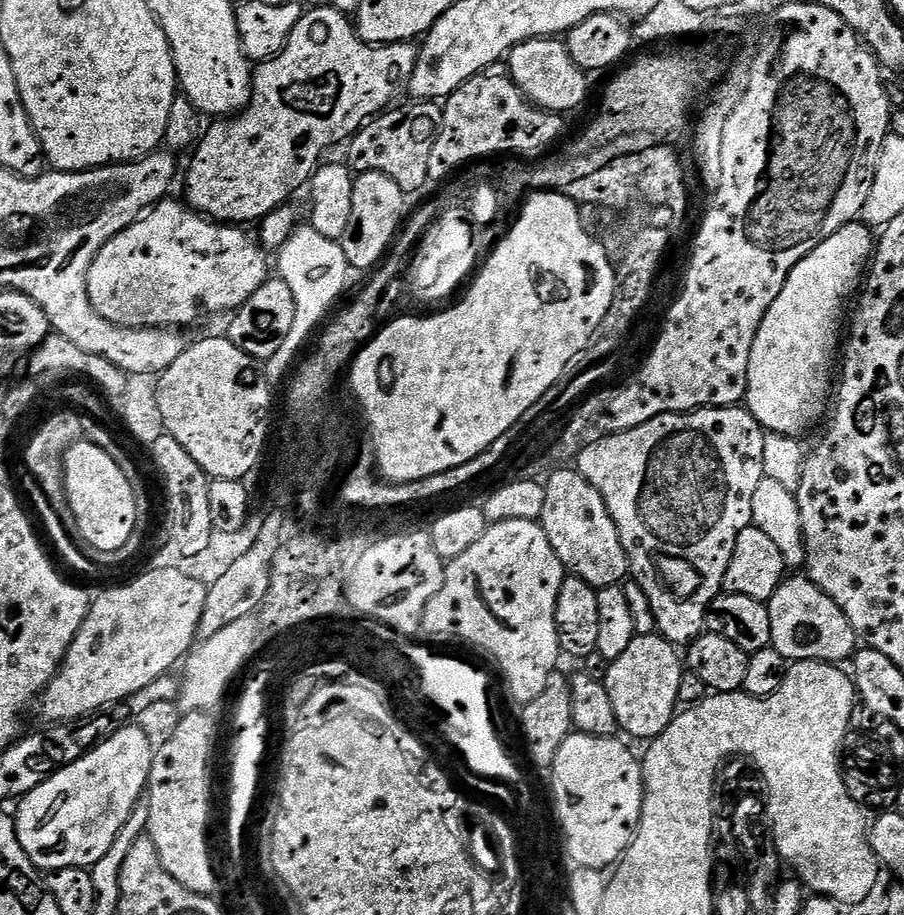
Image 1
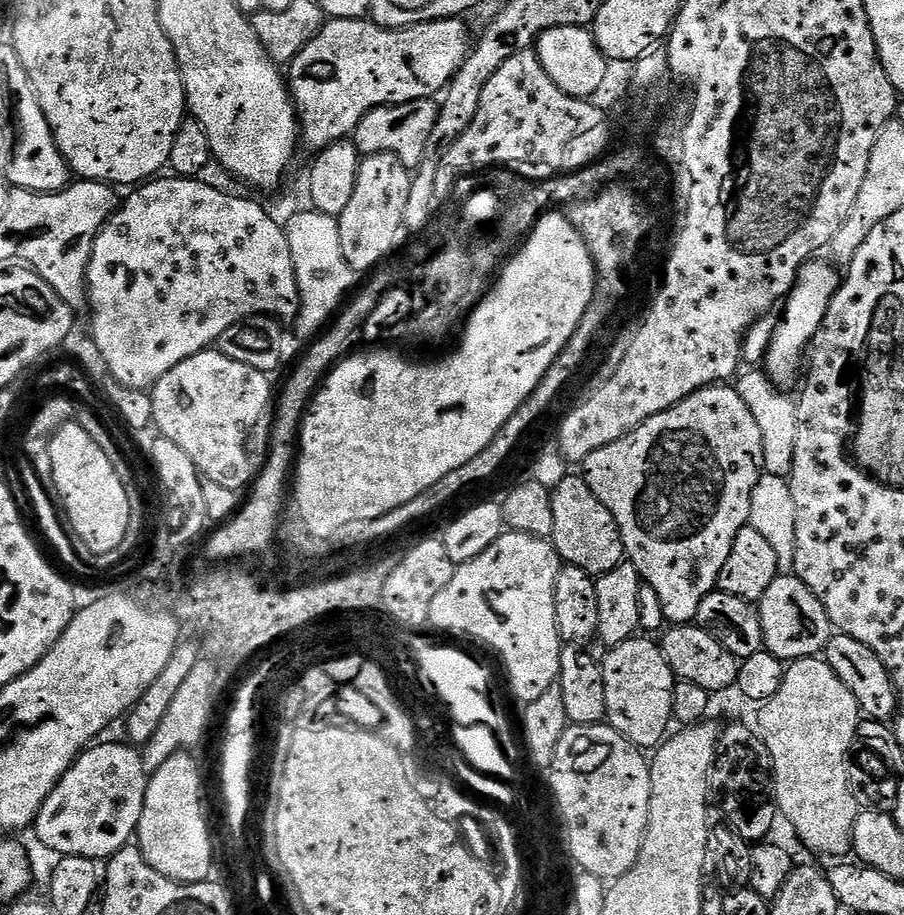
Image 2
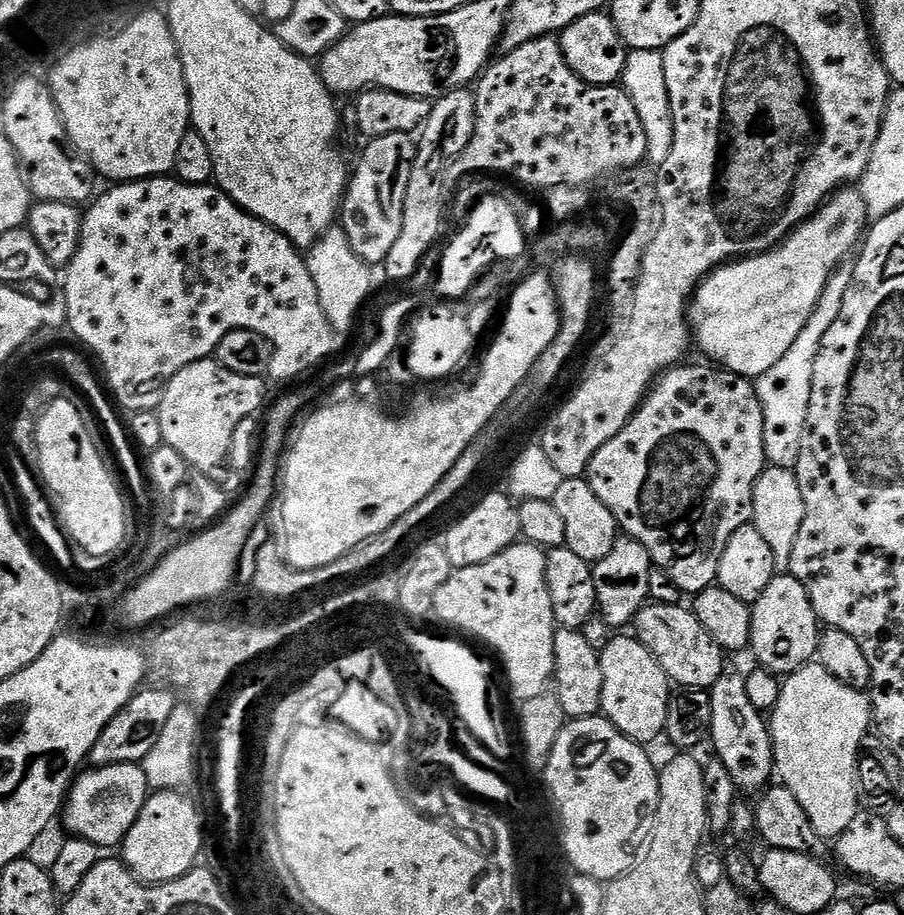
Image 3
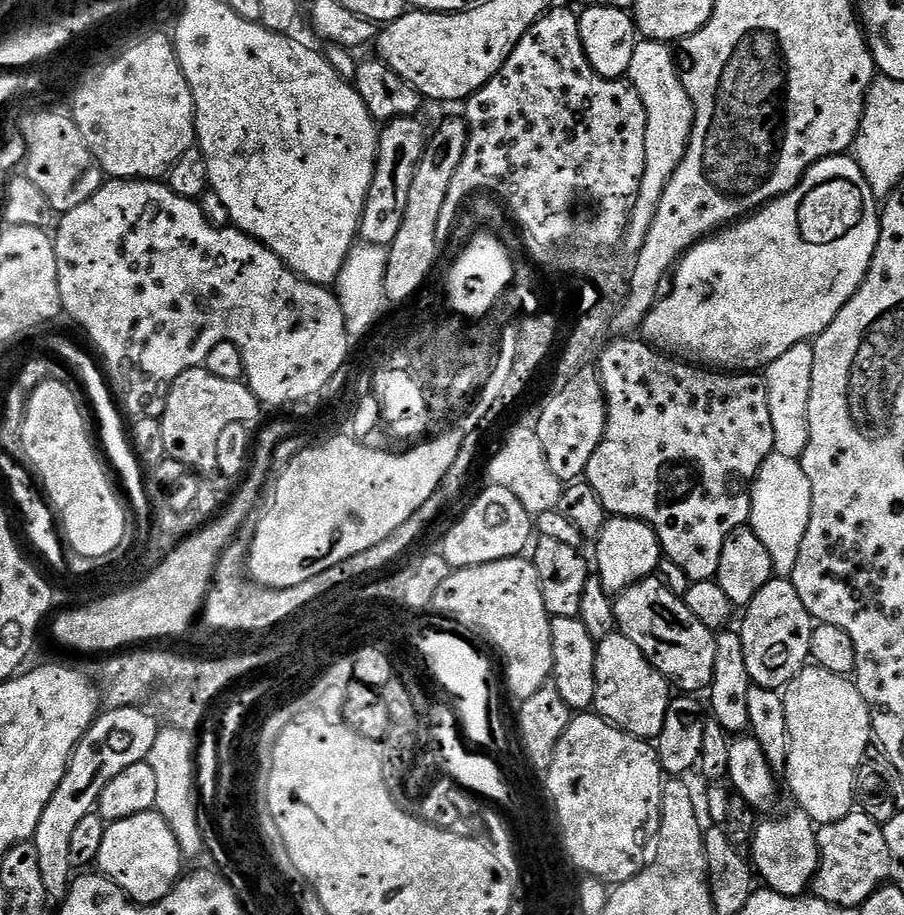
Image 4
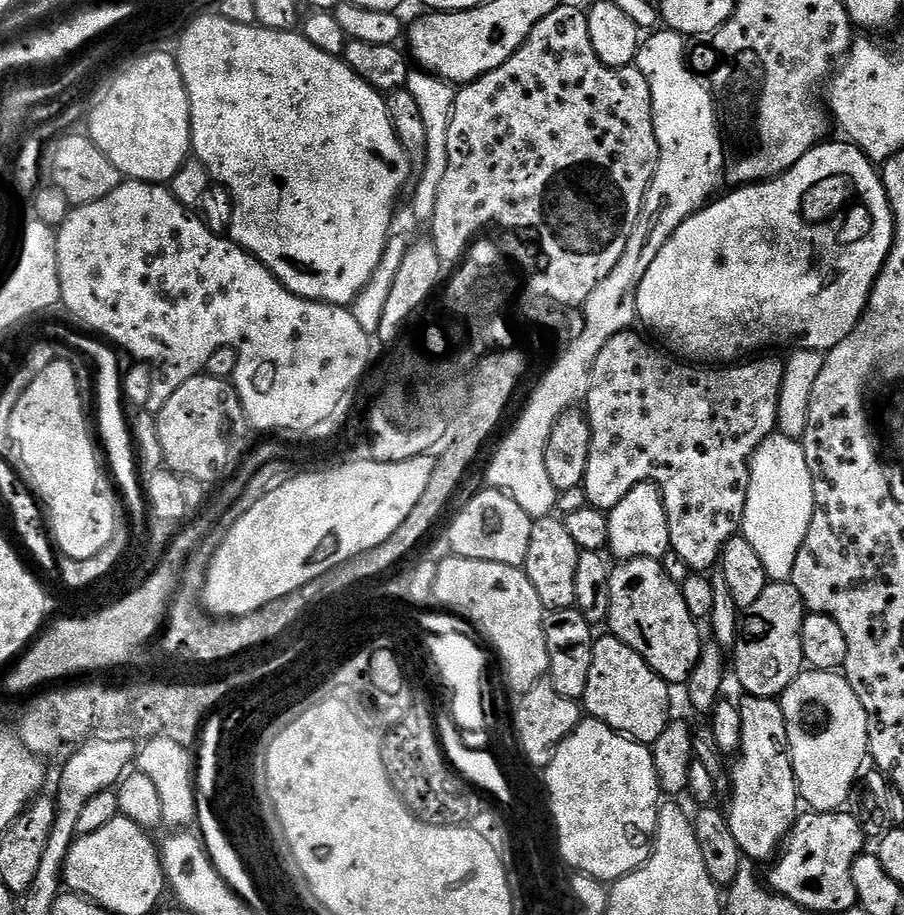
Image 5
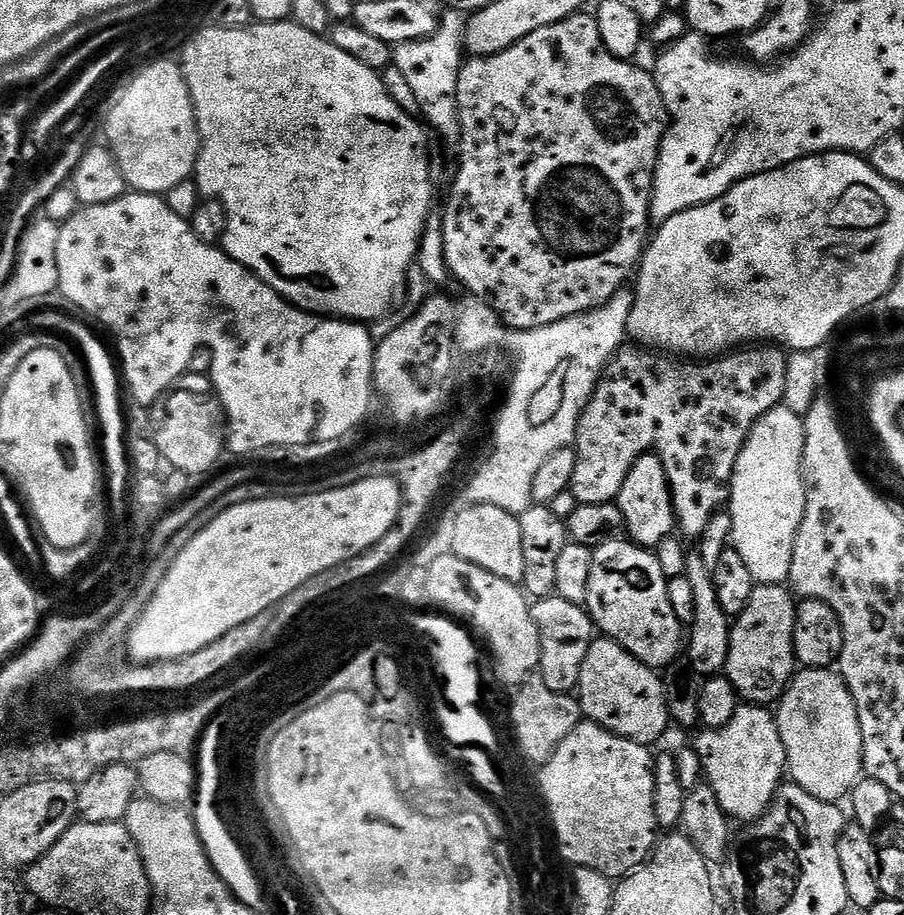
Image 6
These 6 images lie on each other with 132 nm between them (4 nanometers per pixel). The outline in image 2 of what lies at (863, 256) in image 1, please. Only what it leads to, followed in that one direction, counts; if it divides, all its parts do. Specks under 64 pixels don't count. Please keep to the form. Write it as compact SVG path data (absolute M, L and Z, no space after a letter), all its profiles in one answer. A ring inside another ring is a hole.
M813 258L800 267L796 276L796 284L783 301L784 321L777 323L772 330L772 341L768 343L766 353L766 375L777 386L788 386L796 380L796 375L801 375L800 359L805 359L810 345L820 335L824 321L831 312L834 301L837 299L842 283L841 273L835 272L824 258Z

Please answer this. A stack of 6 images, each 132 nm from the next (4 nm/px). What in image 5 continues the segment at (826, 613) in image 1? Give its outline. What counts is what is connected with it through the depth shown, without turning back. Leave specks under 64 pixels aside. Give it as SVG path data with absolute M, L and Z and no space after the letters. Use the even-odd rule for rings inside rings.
M769 582L754 606L743 609L740 635L736 637L736 676L750 696L779 697L805 667L802 654L802 622L806 609L790 582Z

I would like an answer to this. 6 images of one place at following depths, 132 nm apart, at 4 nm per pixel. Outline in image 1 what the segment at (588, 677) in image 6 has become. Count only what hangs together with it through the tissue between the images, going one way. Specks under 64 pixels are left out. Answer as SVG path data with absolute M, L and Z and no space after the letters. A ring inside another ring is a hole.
M659 634L636 635L626 651L609 663L608 672L602 679L621 733L629 732L636 740L651 742L670 726L672 717L678 712L680 687L686 671L681 653L679 656L676 652L679 652L677 645Z

